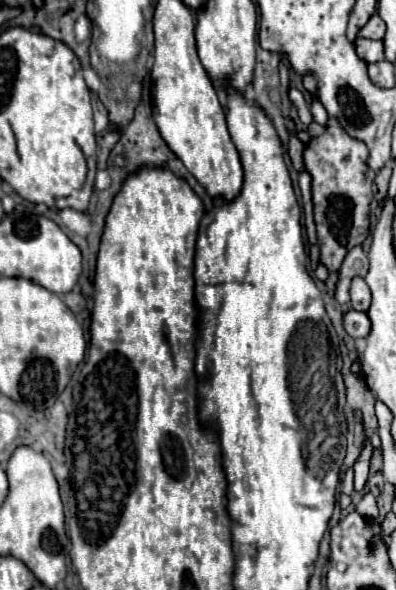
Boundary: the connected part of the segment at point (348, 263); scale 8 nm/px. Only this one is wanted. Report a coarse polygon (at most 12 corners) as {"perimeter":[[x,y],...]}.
{"perimeter":[[361,246],[349,250],[339,270],[335,298],[349,304],[349,284],[369,272],[369,258]]}

